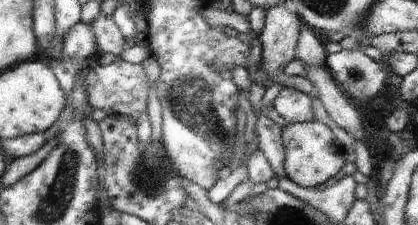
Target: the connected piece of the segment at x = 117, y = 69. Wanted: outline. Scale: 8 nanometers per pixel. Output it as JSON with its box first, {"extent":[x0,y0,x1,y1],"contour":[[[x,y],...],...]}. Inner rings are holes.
{"extent":[84,58,150,120],"contour":[[[118,58],[116,62],[108,64],[108,66],[99,65],[97,68],[89,69],[84,84],[89,104],[94,110],[104,110],[107,115],[117,113],[134,120],[147,110],[147,95],[150,84],[141,64],[129,64]]]}

